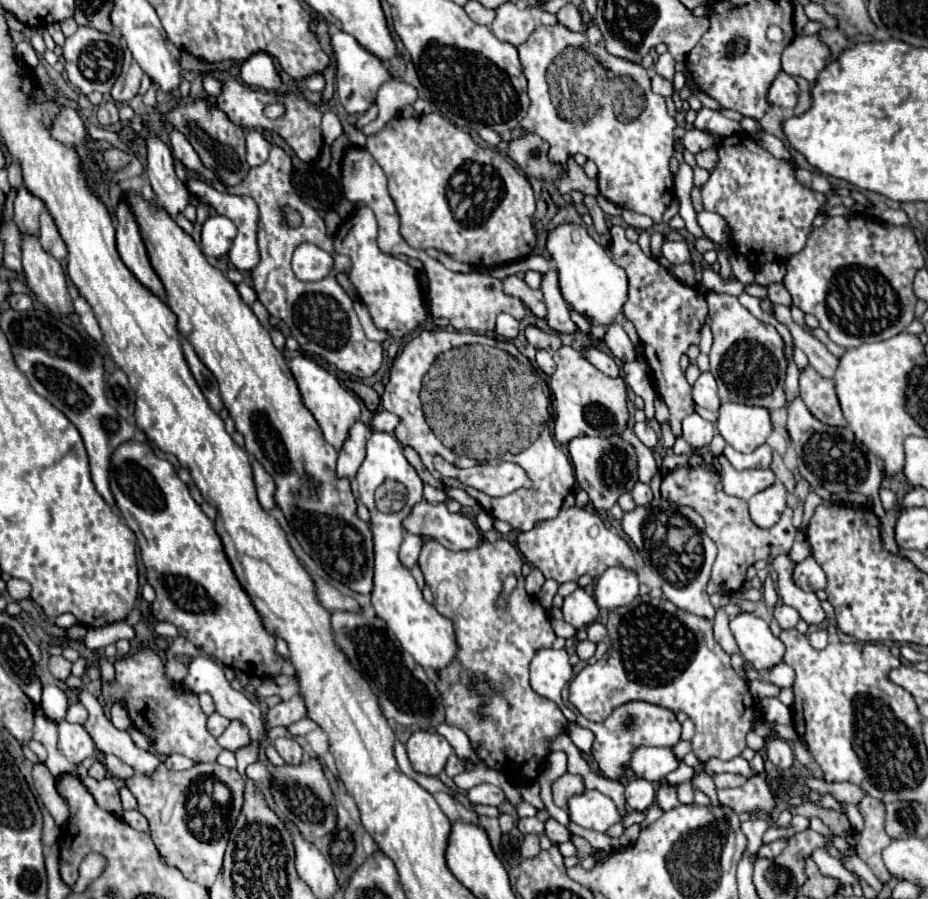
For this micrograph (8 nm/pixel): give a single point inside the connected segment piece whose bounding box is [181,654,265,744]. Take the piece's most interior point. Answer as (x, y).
(204, 674)

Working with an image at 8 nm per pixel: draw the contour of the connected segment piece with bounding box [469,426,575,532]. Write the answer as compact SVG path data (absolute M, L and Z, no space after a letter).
M548 426L543 428L543 432L539 434L539 438L529 448L521 450L519 454L509 454L507 452L505 456L501 456L501 460L509 460L509 462L519 464L527 472L527 476L533 480L533 490L519 488L513 494L507 494L503 498L491 498L491 496L481 494L481 492L469 492L483 506L483 510L487 514L491 514L493 518L509 522L511 528L519 530L519 532L531 530L539 520L555 518L557 512L561 510L563 498L573 490L575 476L573 476L573 468L569 464L569 458L555 446Z

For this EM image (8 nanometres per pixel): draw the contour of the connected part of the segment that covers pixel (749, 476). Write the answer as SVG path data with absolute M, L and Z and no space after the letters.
M719 456L717 464L723 490L729 496L739 496L743 500L749 500L755 492L761 492L763 488L775 482L775 474L771 470L735 470L725 456Z

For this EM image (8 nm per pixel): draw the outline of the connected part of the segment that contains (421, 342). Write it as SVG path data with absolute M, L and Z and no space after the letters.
M435 328L435 330L421 330L413 340L409 340L405 344L405 348L397 354L393 366L391 366L391 376L389 376L389 384L385 386L385 394L381 396L381 404L385 410L393 412L399 416L399 426L395 428L395 436L397 440L403 444L403 446L411 446L417 450L417 454L421 456L423 464L427 466L427 470L435 476L435 478L443 478L435 468L433 468L433 456L435 454L441 454L443 458L447 458L449 462L455 462L457 456L447 450L439 438L431 432L431 428L427 426L425 418L423 418L423 410L421 410L421 400L419 400L419 390L421 390L421 382L423 382L423 376L425 372L429 370L429 366L433 364L433 360L445 352L445 350L451 350L455 346L461 346L461 344L487 344L487 346L495 346L495 348L501 348L502 350L512 350L510 353L519 360L519 362L530 365L529 360L517 351L513 343L508 342L510 340L497 341L489 340L485 336L479 336L479 334L471 334L471 332L457 332L457 330L441 330L441 328Z

